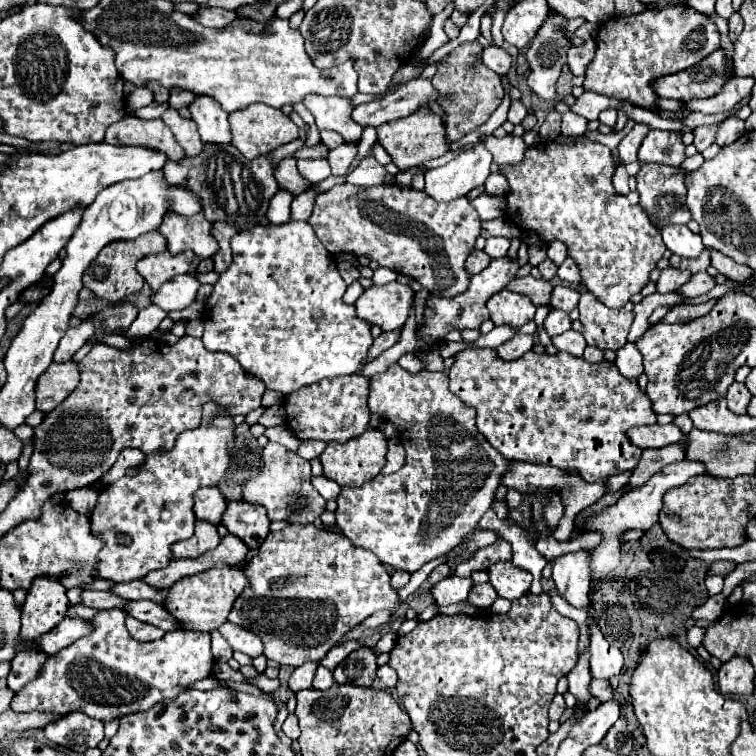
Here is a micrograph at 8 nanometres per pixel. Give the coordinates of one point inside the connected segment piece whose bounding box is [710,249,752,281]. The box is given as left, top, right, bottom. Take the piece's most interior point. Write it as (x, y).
(731, 269)

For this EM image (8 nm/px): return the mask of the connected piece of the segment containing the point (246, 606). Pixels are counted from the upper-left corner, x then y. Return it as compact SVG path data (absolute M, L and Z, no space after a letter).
M312 523L288 525L282 531L270 533L258 553L244 567L244 573L250 579L250 585L234 601L228 619L256 633L264 643L264 655L280 665L300 667L306 661L320 661L336 643L340 643L346 631L368 615L382 609L396 615L402 607L398 591L390 583L390 573L376 555L352 545L346 535L318 529Z

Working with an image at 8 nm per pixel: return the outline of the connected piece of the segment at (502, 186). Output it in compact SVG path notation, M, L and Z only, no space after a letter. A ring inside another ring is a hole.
M492 173L484 183L484 189L488 195L506 195L510 187L508 187L508 179L502 173Z

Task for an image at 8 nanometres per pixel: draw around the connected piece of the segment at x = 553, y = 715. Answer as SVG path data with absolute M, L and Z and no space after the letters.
M556 695L556 697L552 699L552 705L550 705L550 719L552 719L552 721L554 721L554 719L560 719L560 717L564 715L564 711L566 711L566 703L564 703L562 695Z

